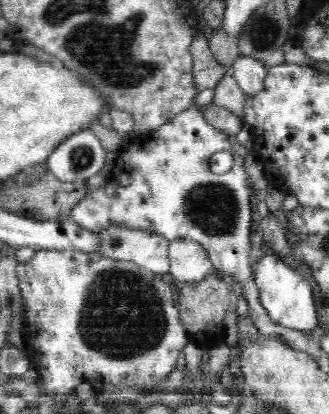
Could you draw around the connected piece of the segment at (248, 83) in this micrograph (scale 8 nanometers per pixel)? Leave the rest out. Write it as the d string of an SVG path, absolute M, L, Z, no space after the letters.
M240 55L240 57L234 59L231 71L237 81L237 86L248 97L253 96L258 90L262 89L267 67L262 61L254 57Z

